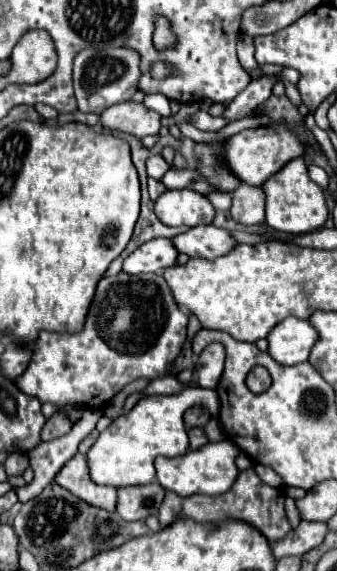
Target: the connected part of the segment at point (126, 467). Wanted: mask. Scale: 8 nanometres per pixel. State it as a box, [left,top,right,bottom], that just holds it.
[87,389,220,487]

